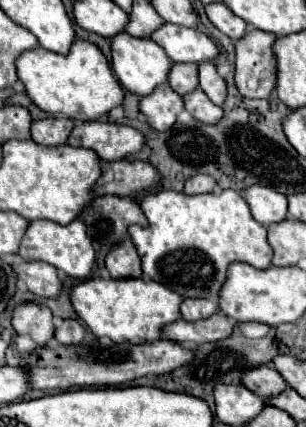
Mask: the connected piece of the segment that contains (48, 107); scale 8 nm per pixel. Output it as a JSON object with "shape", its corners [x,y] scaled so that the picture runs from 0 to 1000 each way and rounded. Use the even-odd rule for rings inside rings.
{"shape":[[[248,91],[222,129],[190,129],[137,110],[98,115],[52,138],[52,171],[105,241],[163,269],[203,269],[242,283],[314,283],[366,251],[399,246],[399,204],[333,119],[294,96]]]}

